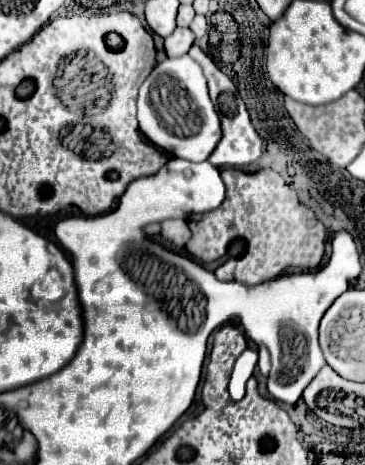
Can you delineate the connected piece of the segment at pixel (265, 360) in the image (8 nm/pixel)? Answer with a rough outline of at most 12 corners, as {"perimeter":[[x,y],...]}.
{"perimeter":[[258,345],[259,371],[267,377],[271,367],[268,349]]}

